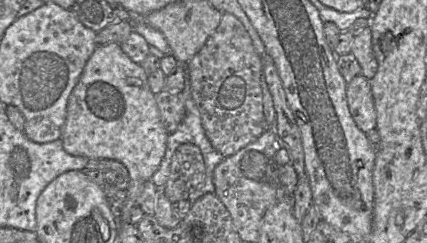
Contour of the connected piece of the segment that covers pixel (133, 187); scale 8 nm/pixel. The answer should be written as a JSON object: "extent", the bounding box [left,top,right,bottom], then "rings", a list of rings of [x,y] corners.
{"extent":[61,43,169,221],"rings":[[[108,43],[96,47],[68,100],[66,120],[61,134],[64,150],[72,156],[116,160],[128,171],[127,195],[122,203],[119,221],[129,221],[130,211],[136,205],[145,182],[151,180],[152,175],[158,170],[166,151],[169,133],[162,123],[155,95],[150,89],[148,75],[143,67],[127,56],[120,44]]]}

